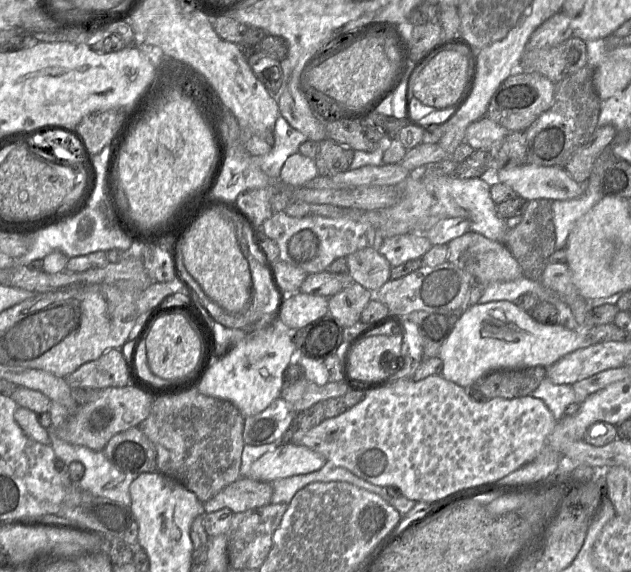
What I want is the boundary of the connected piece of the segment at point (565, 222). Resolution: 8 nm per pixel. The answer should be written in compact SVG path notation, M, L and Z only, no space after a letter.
M598 181L584 183L584 193L575 199L553 200L553 224L555 232L555 249L565 248L570 231L576 221L586 214L604 194Z

